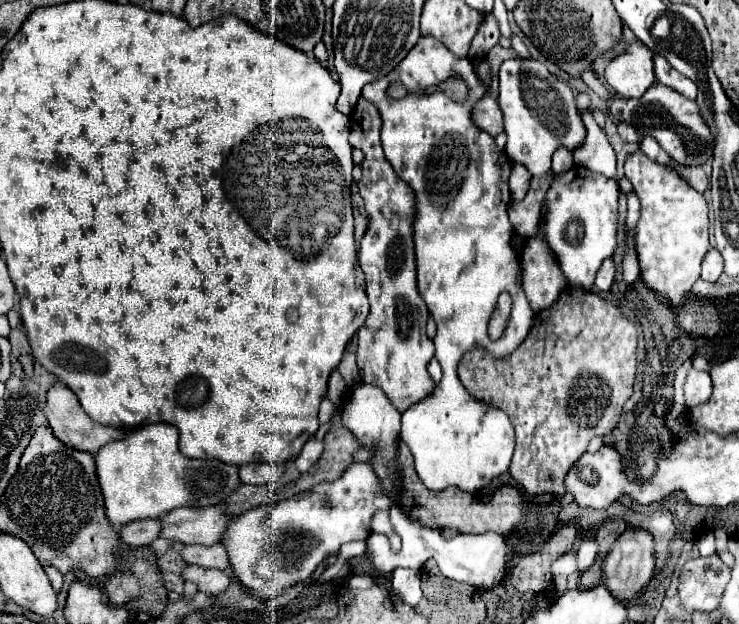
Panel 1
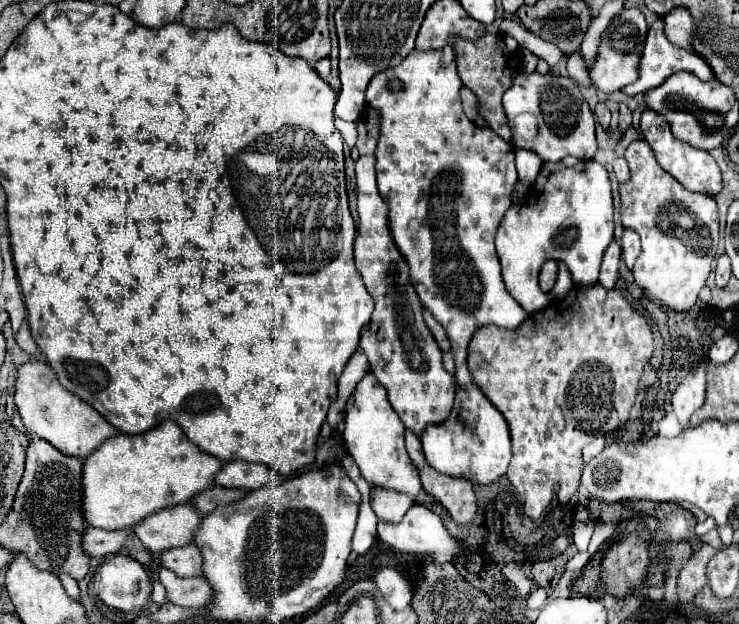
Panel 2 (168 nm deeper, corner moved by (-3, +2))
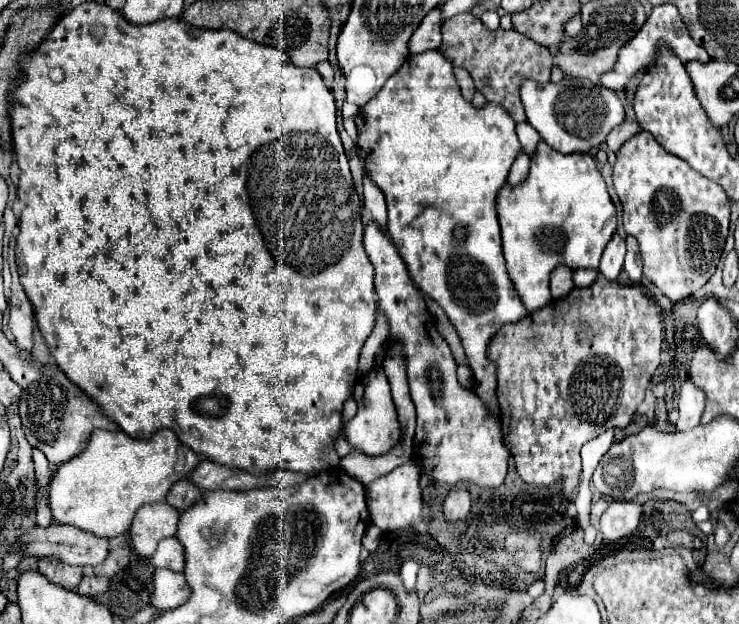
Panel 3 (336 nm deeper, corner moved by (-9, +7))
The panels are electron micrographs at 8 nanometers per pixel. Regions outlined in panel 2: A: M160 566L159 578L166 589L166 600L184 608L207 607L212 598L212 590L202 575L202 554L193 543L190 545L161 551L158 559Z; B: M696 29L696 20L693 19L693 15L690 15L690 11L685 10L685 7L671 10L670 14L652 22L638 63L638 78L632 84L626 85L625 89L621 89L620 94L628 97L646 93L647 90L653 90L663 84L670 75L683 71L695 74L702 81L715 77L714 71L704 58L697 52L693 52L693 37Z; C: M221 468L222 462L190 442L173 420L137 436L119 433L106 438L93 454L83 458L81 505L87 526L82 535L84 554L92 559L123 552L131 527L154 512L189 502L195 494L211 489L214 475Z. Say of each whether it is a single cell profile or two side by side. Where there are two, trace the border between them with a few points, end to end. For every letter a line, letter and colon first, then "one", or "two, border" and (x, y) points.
A: two, border (160, 566), (171, 569), (179, 576), (200, 575)
B: two, border (661, 17), (665, 35), (677, 46), (680, 45), (692, 51)
C: two, border (87, 527), (98, 527), (108, 530), (130, 527)

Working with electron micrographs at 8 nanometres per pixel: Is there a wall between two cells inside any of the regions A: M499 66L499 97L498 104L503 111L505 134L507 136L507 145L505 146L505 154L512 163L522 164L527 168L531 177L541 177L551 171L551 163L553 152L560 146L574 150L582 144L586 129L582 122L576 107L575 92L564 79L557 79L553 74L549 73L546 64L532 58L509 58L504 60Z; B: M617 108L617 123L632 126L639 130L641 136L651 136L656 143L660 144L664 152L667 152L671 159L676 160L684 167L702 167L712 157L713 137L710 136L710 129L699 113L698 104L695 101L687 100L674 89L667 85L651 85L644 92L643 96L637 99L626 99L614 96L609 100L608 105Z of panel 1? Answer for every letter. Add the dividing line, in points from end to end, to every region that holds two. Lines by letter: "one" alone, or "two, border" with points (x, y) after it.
A: one
B: one

